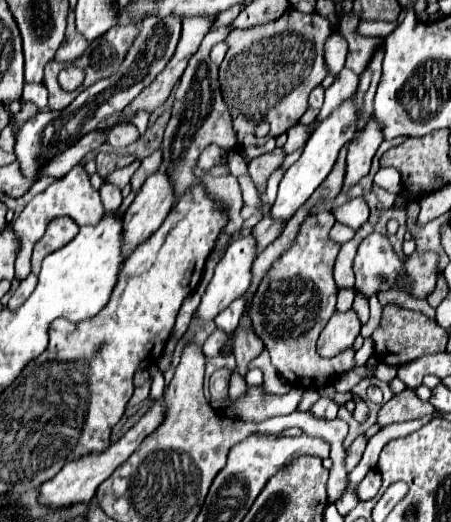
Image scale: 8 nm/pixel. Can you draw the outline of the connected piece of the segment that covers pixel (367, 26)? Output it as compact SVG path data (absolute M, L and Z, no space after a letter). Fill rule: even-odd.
M360 21L358 33L360 35L372 35L372 37L386 37L396 29L398 23L386 23L386 21Z

